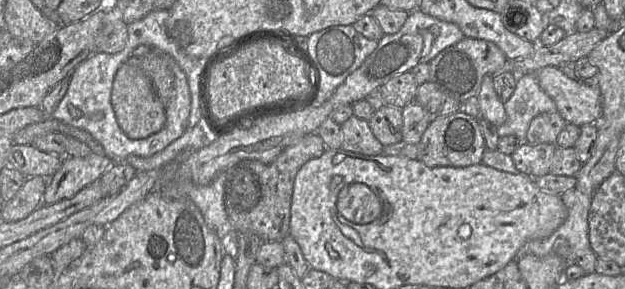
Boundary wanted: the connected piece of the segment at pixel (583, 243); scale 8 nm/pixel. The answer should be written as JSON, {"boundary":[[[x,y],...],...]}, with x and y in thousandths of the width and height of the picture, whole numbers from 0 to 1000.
{"boundary":[[[912,654],[896,682],[909,730],[904,765],[880,817],[840,841],[827,875],[827,903],[840,879],[867,889],[888,875],[909,920],[947,862],[941,779],[947,678]]]}

